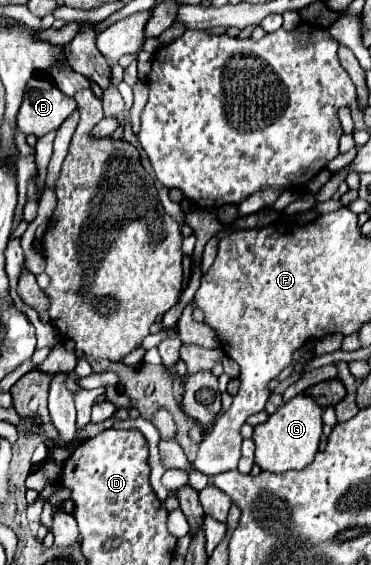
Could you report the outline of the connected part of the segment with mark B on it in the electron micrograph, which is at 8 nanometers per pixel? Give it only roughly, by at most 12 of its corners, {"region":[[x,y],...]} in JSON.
{"region":[[31,78],[17,112],[23,134],[57,130],[75,108],[55,84]]}

